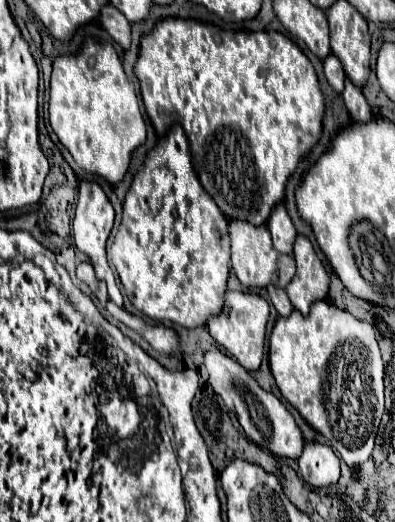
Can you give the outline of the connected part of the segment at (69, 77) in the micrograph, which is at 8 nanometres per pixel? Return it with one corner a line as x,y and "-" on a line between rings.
92,38
84,42
76,56
54,58
48,120
76,164
86,172
102,176
110,184
122,182
132,152
146,140
146,126
134,86
124,74
114,46
108,42
98,44

